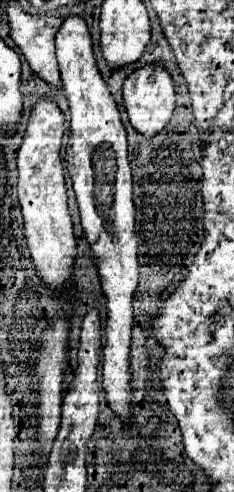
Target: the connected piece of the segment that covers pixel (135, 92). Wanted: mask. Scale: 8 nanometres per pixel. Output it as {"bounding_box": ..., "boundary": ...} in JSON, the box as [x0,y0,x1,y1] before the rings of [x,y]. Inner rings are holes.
{"bounding_box":[122,62,176,138],"boundary":[[[150,62],[150,64],[130,72],[130,76],[124,80],[122,92],[124,92],[124,106],[126,106],[126,112],[128,112],[130,124],[140,134],[150,138],[150,134],[156,134],[158,130],[162,130],[166,126],[166,122],[172,116],[176,98],[174,98],[172,76],[160,62]]]}

